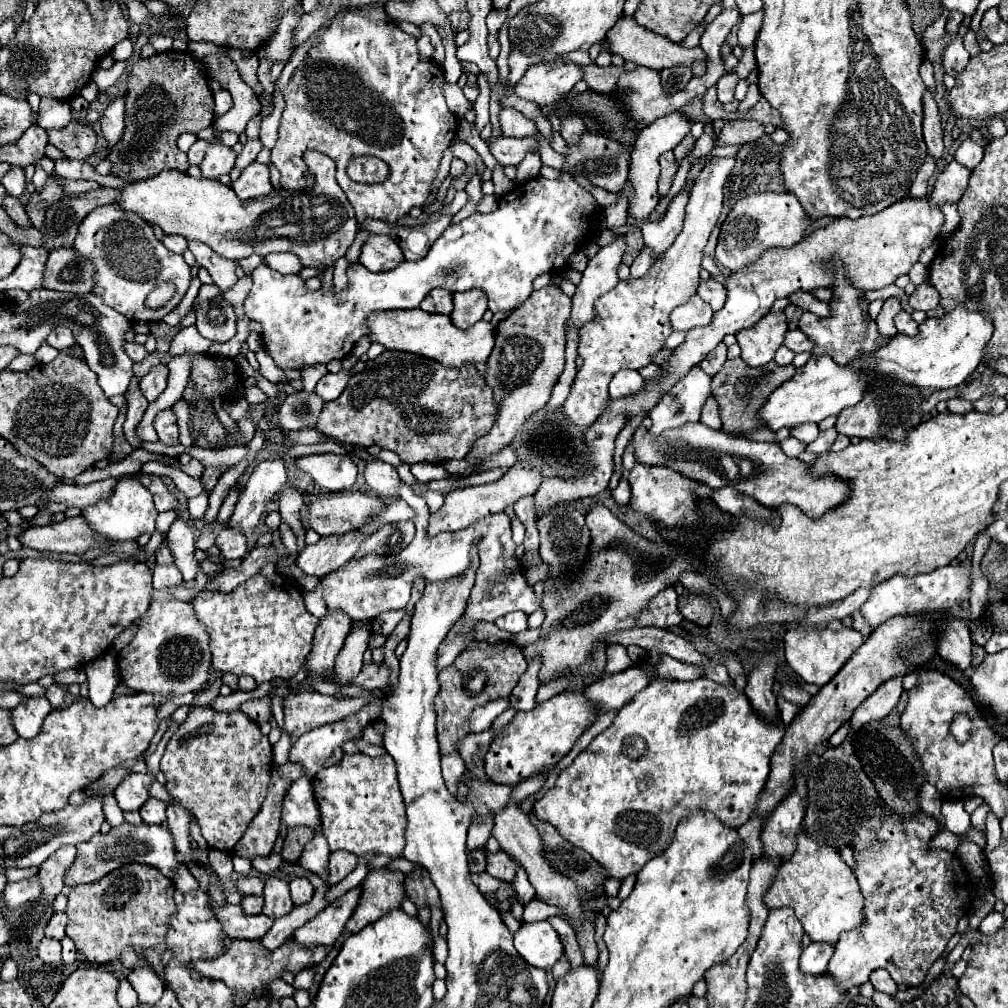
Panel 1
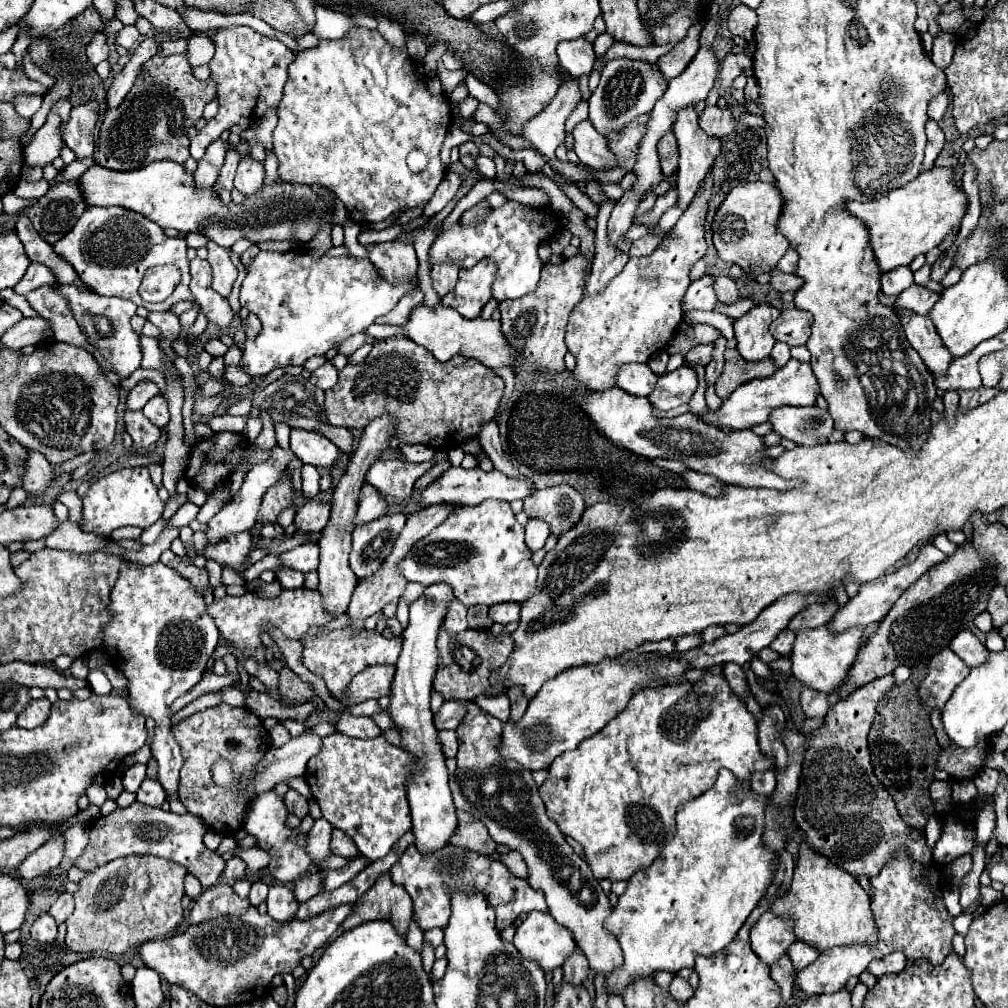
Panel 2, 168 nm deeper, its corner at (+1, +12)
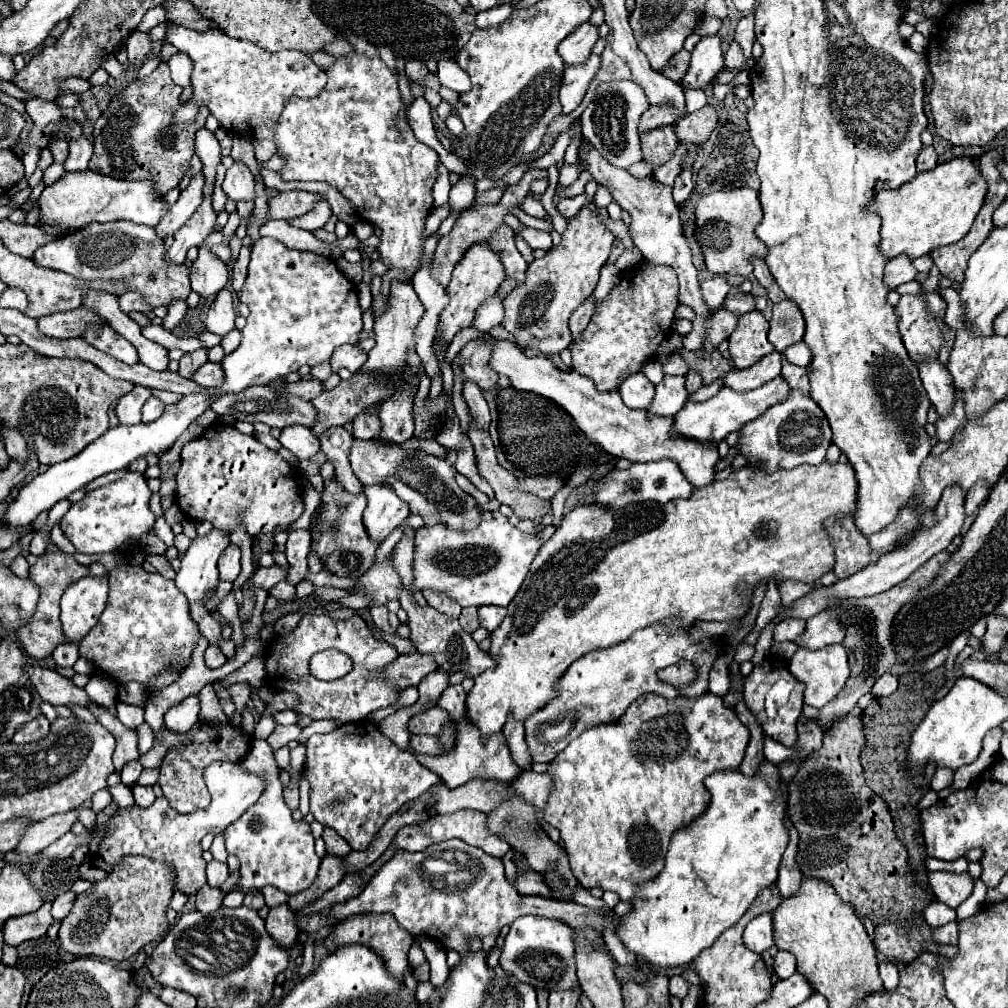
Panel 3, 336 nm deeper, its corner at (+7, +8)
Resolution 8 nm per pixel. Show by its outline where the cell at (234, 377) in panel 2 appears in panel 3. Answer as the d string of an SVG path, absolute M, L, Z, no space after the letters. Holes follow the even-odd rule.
M207 361L203 367L197 369L197 373L195 373L191 379L193 379L197 385L201 385L201 387L213 387L213 385L221 383L221 379L223 379L223 375L221 375L221 365Z

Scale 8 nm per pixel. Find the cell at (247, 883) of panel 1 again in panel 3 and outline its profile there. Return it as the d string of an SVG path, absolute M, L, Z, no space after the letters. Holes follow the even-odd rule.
M219 861L207 863L207 885L209 887L219 887L227 877L229 877L227 863L219 863Z

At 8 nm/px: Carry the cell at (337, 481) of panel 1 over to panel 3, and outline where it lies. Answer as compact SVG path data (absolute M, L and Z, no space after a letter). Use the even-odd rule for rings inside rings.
M287 425L287 427L283 427L279 441L299 461L311 459L319 451L319 439L305 425Z

